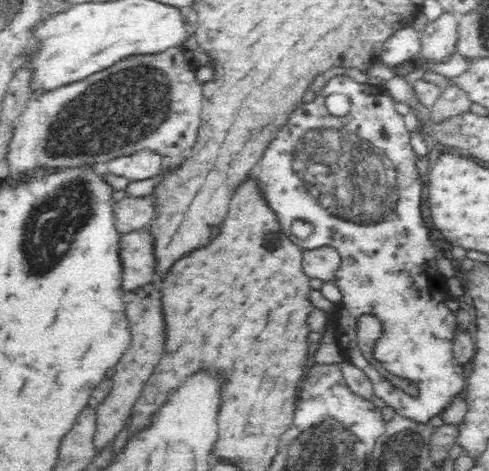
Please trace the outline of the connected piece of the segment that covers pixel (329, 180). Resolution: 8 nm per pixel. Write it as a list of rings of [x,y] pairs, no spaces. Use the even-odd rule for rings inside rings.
[[[338,75],[332,77],[327,81],[322,89],[316,94],[316,97],[306,103],[302,103],[302,107],[298,107],[294,111],[294,115],[288,117],[286,125],[280,127],[276,133],[274,133],[274,139],[270,145],[266,147],[264,155],[262,155],[261,161],[255,166],[250,174],[254,174],[256,178],[260,179],[260,188],[264,189],[264,195],[270,193],[270,203],[274,203],[274,211],[278,211],[278,217],[282,219],[282,227],[286,231],[286,235],[292,235],[292,223],[294,221],[306,221],[310,223],[312,227],[318,227],[314,229],[306,239],[300,239],[298,245],[302,249],[314,249],[320,246],[332,246],[338,250],[341,257],[341,264],[338,268],[336,278],[334,280],[339,291],[342,295],[342,308],[340,308],[340,317],[338,317],[338,336],[337,344],[340,345],[340,350],[342,350],[343,355],[348,361],[352,361],[354,366],[358,365],[358,355],[354,355],[354,351],[360,353],[360,348],[356,347],[358,345],[357,340],[357,323],[358,318],[364,314],[374,314],[378,316],[378,319],[382,324],[382,335],[376,341],[373,347],[373,355],[376,361],[382,365],[382,368],[390,372],[396,377],[401,377],[402,379],[408,379],[411,383],[416,385],[418,388],[418,393],[414,396],[414,399],[410,403],[402,403],[402,409],[400,409],[400,414],[408,417],[409,419],[414,419],[419,423],[428,422],[435,415],[441,415],[444,409],[448,409],[456,399],[460,397],[464,398],[464,393],[467,388],[466,371],[464,367],[454,358],[453,347],[454,339],[456,338],[456,331],[458,331],[459,323],[456,319],[456,314],[454,311],[450,310],[450,290],[447,288],[446,275],[438,272],[438,259],[440,257],[440,249],[432,243],[430,239],[430,233],[428,233],[428,225],[424,223],[424,217],[422,217],[422,193],[424,193],[424,185],[420,181],[420,175],[417,171],[417,156],[415,155],[412,146],[410,145],[410,129],[404,124],[402,120],[403,115],[398,114],[394,110],[395,101],[386,94],[382,87],[374,84],[360,84],[354,82],[352,78],[348,75]],[[333,93],[343,94],[347,96],[350,101],[349,112],[344,116],[334,116],[328,112],[328,108],[325,106],[325,98]],[[352,196],[363,196],[362,201],[352,201]]]

